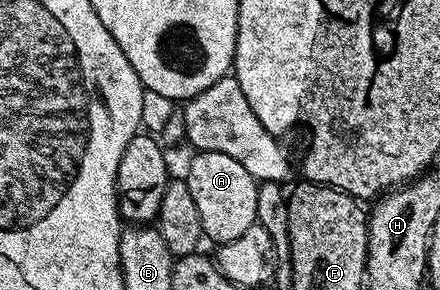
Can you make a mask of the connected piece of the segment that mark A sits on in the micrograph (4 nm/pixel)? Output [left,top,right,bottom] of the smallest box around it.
[186,152,259,243]

